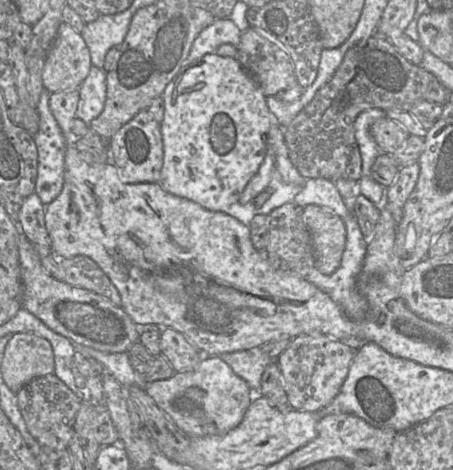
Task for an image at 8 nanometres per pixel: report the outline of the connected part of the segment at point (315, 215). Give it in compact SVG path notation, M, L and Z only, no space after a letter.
M314 204L303 207L302 219L311 233L316 269L331 275L340 266L346 245L343 220L331 209Z

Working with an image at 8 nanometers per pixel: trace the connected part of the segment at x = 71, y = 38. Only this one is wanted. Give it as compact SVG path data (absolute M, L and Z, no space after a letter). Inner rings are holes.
M62 21L43 68L45 89L51 93L78 90L91 67L90 51L81 32Z

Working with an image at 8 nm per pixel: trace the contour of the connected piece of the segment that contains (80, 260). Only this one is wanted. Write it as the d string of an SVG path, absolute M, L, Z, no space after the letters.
M78 255L61 259L65 270L64 282L90 290L108 298L114 305L121 306L121 296L109 277L88 256Z

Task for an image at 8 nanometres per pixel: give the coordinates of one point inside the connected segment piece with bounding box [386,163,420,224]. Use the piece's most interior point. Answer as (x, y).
(397, 193)

